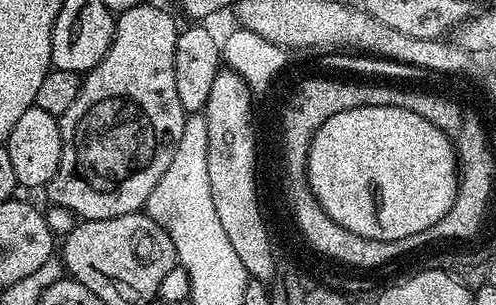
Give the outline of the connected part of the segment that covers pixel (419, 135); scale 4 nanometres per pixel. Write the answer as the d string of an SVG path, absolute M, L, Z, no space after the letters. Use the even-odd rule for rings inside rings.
M361 106L353 110L345 110L341 114L333 114L329 122L322 124L315 132L311 145L307 151L307 186L315 195L315 201L323 207L326 219L345 226L353 234L357 234L366 240L400 240L409 238L409 234L421 234L421 230L429 230L453 206L455 190L459 183L457 171L457 148L453 145L452 137L444 134L433 122L425 122L421 114L413 114L413 110L405 110L397 106Z

